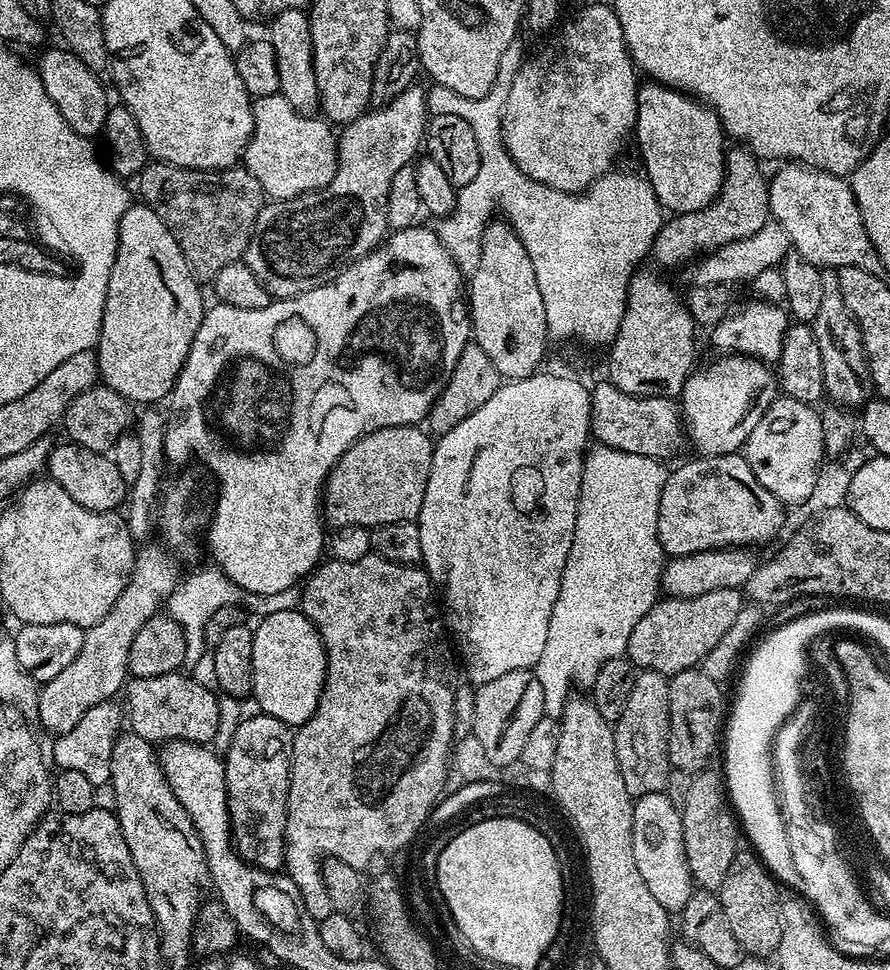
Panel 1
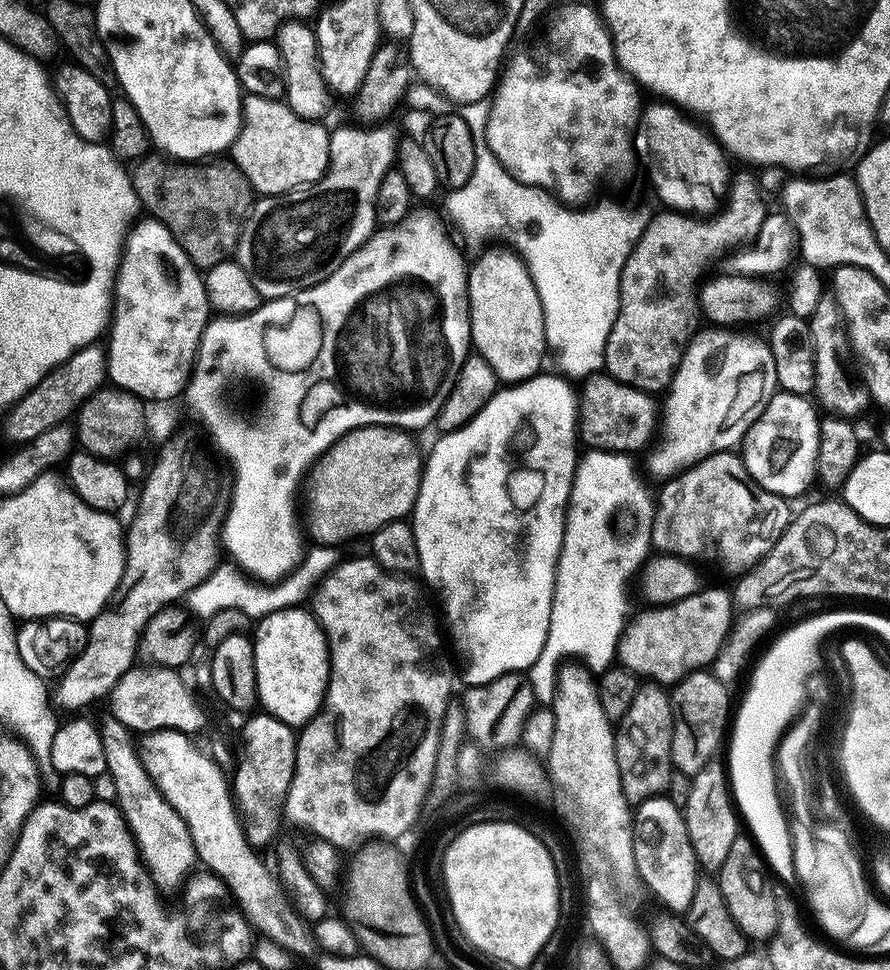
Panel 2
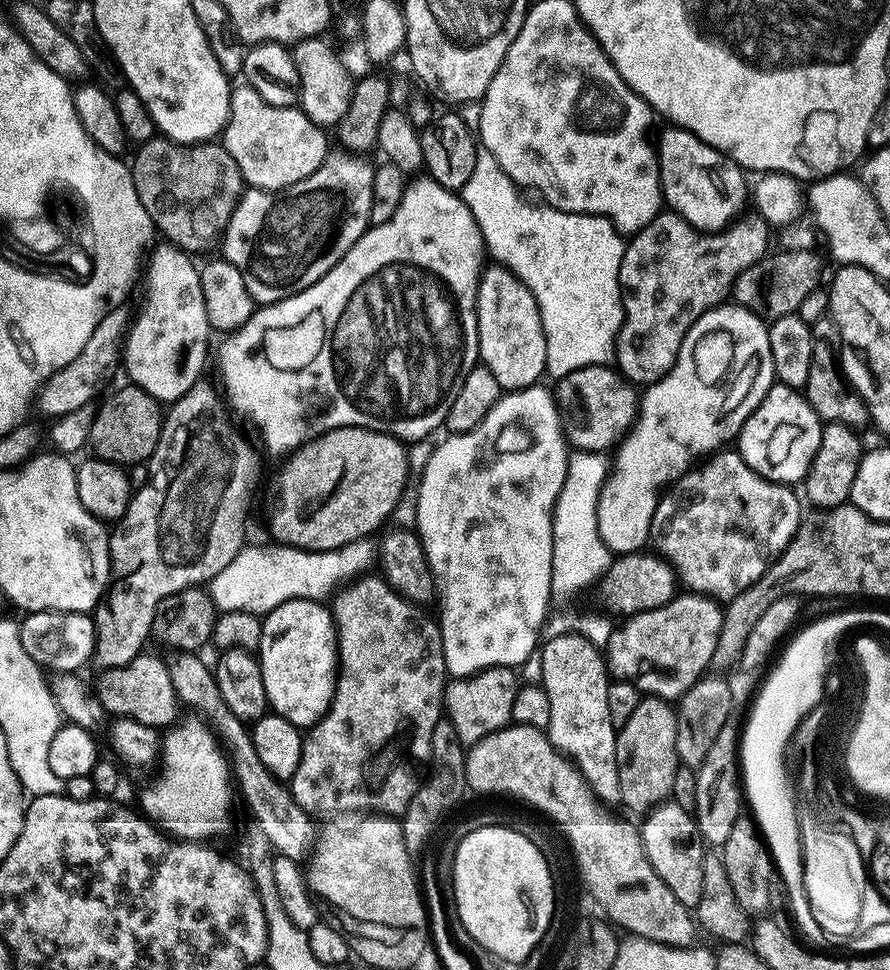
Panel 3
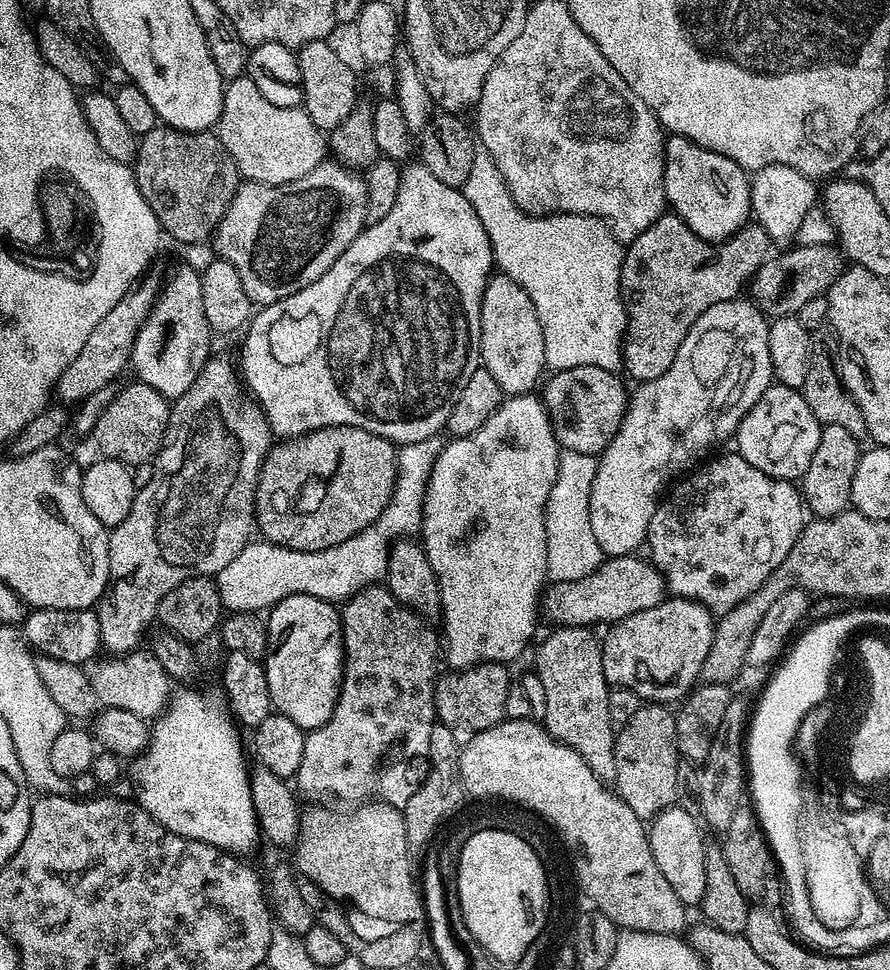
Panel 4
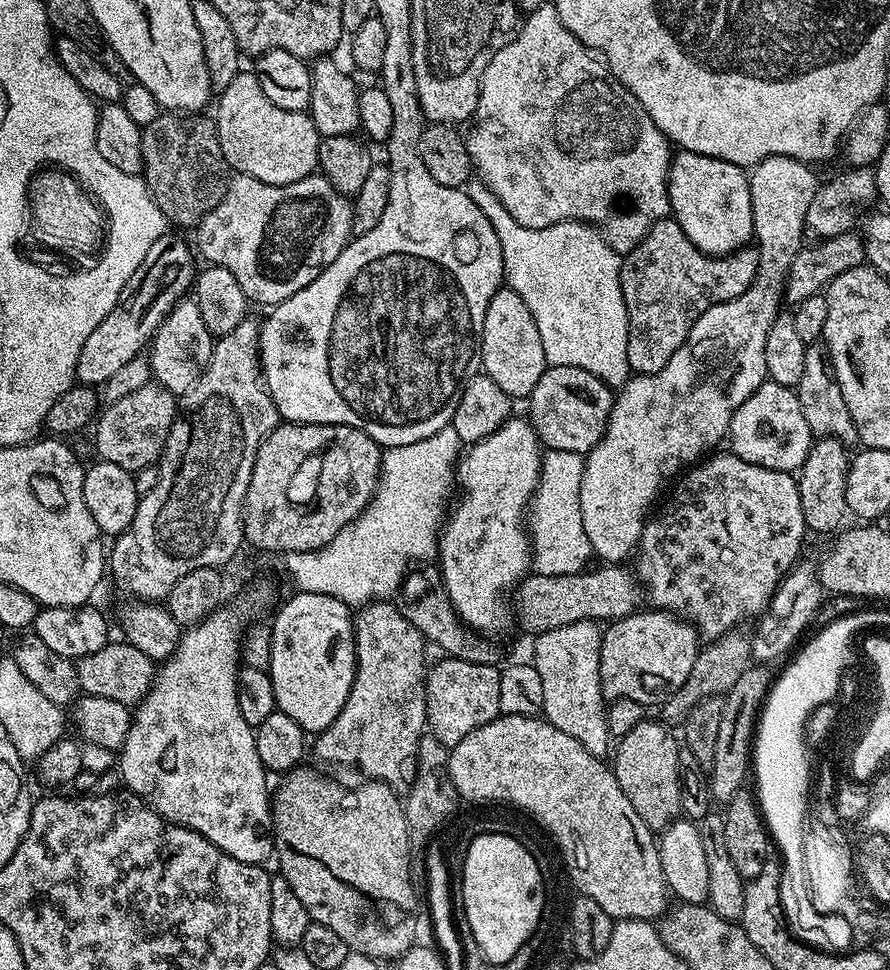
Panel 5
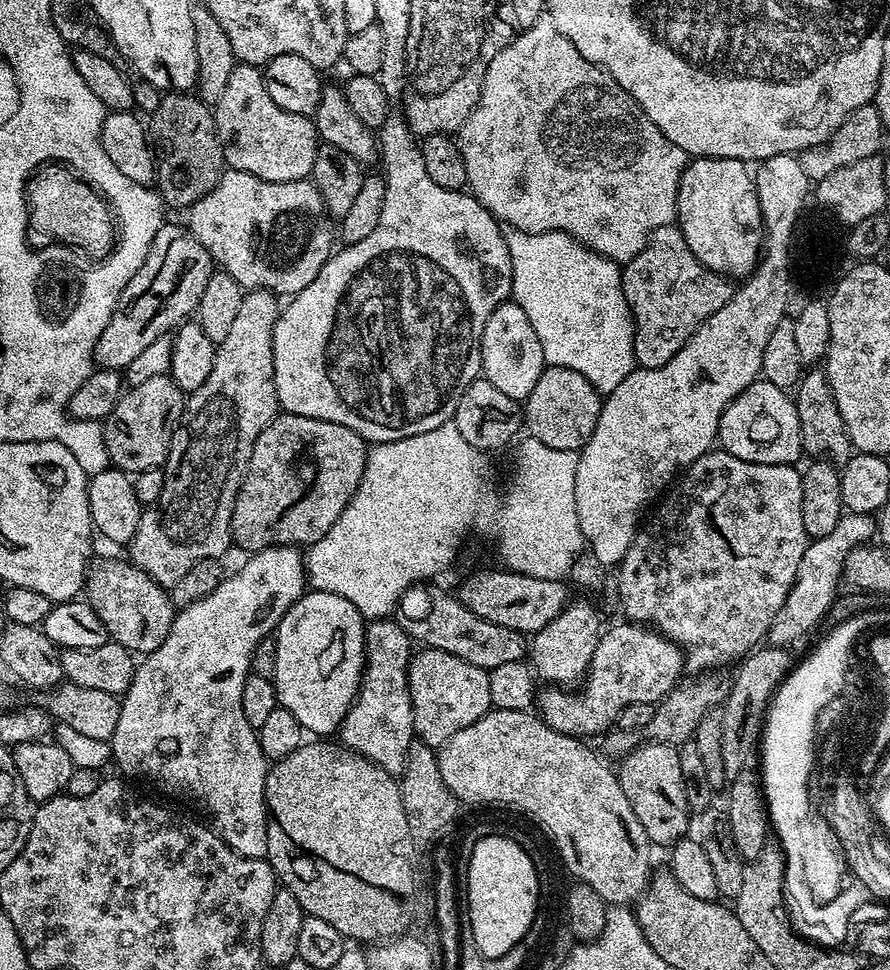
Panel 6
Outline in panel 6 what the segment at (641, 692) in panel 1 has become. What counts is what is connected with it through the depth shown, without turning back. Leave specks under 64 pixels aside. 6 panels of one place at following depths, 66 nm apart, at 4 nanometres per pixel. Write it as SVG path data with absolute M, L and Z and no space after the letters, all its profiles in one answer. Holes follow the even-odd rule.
M655 742L641 743L629 756L619 761L618 775L622 794L630 802L642 830L646 830L653 845L671 846L688 836L690 809L686 802L686 786L682 782L680 753L673 745Z

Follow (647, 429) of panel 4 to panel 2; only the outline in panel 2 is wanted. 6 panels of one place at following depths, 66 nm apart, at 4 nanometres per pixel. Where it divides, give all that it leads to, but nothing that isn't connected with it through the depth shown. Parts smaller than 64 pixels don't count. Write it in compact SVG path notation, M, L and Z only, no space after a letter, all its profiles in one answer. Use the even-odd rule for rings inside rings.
M708 326L697 331L676 367L676 373L672 375L671 384L663 393L664 404L662 400L662 411L658 416L658 435L646 452L649 474L664 482L673 476L679 476L716 452L735 449L743 441L750 426L760 417L762 410L766 410L776 391L774 358L768 348L767 339L760 337L759 340L758 337L751 336L748 330L733 330L728 326Z

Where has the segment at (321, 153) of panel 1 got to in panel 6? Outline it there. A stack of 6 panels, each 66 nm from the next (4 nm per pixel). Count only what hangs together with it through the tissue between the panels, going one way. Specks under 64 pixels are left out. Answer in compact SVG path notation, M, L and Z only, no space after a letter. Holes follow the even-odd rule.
M237 63L236 68L230 70L226 90L222 90L222 98L218 98L214 106L214 115L216 134L228 168L254 174L270 182L311 177L318 147L316 125L307 116L282 110L282 106L270 98L264 73L257 65Z

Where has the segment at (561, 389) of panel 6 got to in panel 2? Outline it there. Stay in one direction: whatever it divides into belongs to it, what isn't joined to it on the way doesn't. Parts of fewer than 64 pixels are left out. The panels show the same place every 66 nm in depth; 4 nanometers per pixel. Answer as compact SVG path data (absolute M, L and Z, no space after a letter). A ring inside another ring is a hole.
M599 372L583 379L582 390L578 394L577 431L581 443L588 444L594 450L622 452L636 454L636 451L647 449L654 433L658 428L658 404L647 392L640 392L637 388L626 386L618 382L606 372Z

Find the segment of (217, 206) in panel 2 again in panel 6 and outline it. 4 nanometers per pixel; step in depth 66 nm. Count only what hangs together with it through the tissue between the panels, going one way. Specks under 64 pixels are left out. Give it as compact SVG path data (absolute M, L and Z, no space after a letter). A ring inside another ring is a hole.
M176 90L161 95L160 105L150 114L146 128L158 157L154 184L163 203L168 206L173 204L181 210L191 208L194 202L198 202L198 198L205 196L208 189L215 186L226 168L220 138L216 134L213 109L199 95Z

